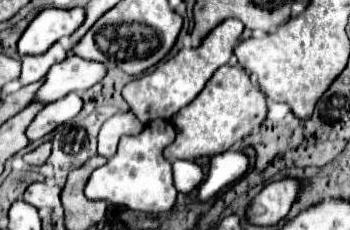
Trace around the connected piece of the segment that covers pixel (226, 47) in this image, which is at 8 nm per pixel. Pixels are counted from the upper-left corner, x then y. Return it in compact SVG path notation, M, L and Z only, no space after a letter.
M234 18L224 20L204 38L204 42L198 48L182 48L174 58L160 62L156 66L156 70L152 70L150 74L144 74L142 78L136 78L130 84L126 84L122 90L122 96L128 102L130 110L136 114L136 118L144 124L154 120L154 118L166 118L168 120L180 108L188 106L202 92L206 82L212 78L212 74L220 66L228 64L242 30L244 30L242 22L238 22Z

